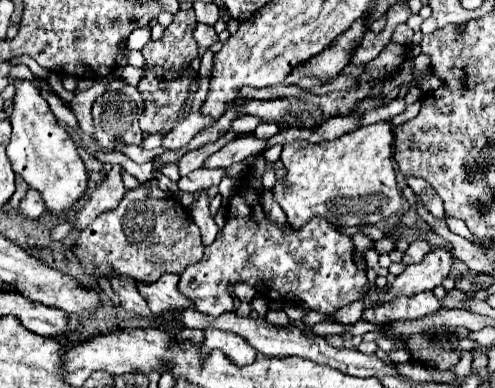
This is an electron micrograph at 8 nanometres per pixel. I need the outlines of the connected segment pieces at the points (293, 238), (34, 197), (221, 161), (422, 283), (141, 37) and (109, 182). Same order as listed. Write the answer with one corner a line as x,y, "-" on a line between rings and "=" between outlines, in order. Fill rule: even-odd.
258,156
250,164
250,174
240,180
244,190
238,190
228,204
228,218
218,238
204,248
204,258
196,266
188,266
180,274
178,290
188,296
196,310
220,316
232,310
232,298
228,288
244,282
264,294
270,302
304,302
316,312
334,314
340,308
352,304
366,290
366,274
354,264
354,240
342,234
338,226
324,218
312,218
304,228
292,228
290,224
280,226
270,220
262,208
262,176
266,170
274,170
276,180
284,180
284,164
268,162
-
248,198
254,198
254,204
=
30,188
30,190
26,192
26,196
24,196
24,200
20,202
20,210
18,210
18,212
20,212
24,218
38,220
44,210
46,210
46,206
44,206
42,196
40,196
36,190
=
254,132
240,134
238,138
230,140
222,150
214,152
206,162
204,168
228,168
234,162
244,162
244,158
250,158
254,154
260,154
266,148
268,140
258,138
=
442,246
430,250
420,264
408,264
406,270
400,276
396,276
390,294
386,294
384,300
390,300
394,294
412,296
422,290
434,290
444,282
452,264
454,264
452,250
=
146,26
146,28
140,28
140,30
136,30
136,32
132,32
132,34
128,36
126,48
128,48
128,50
142,50
148,40
150,40
150,28
=
112,168
106,174
104,182
88,196
86,204
78,212
76,230
84,230
98,214
116,208
124,196
124,192
126,192
126,188
122,184
122,168

